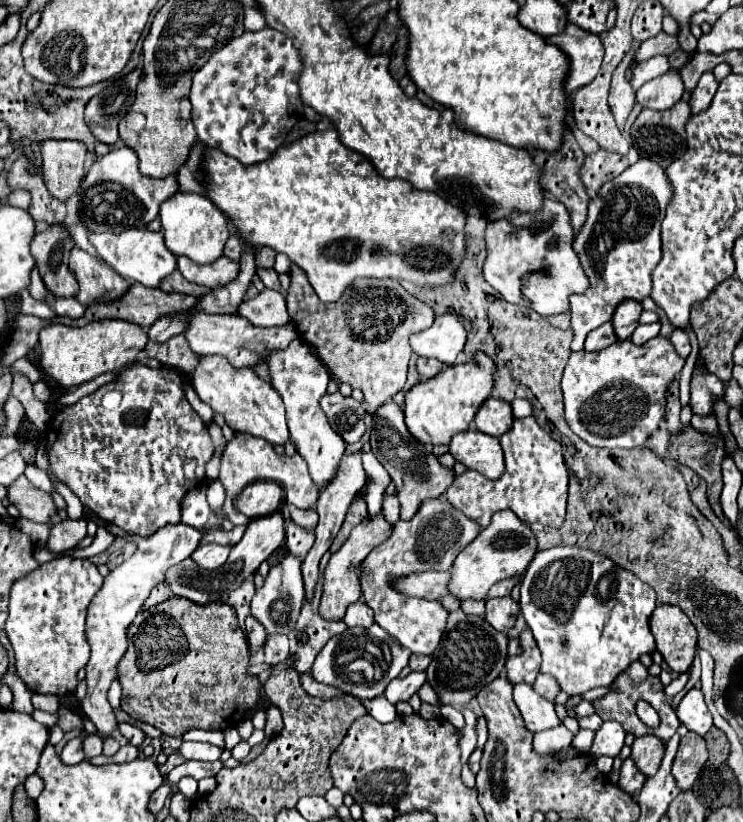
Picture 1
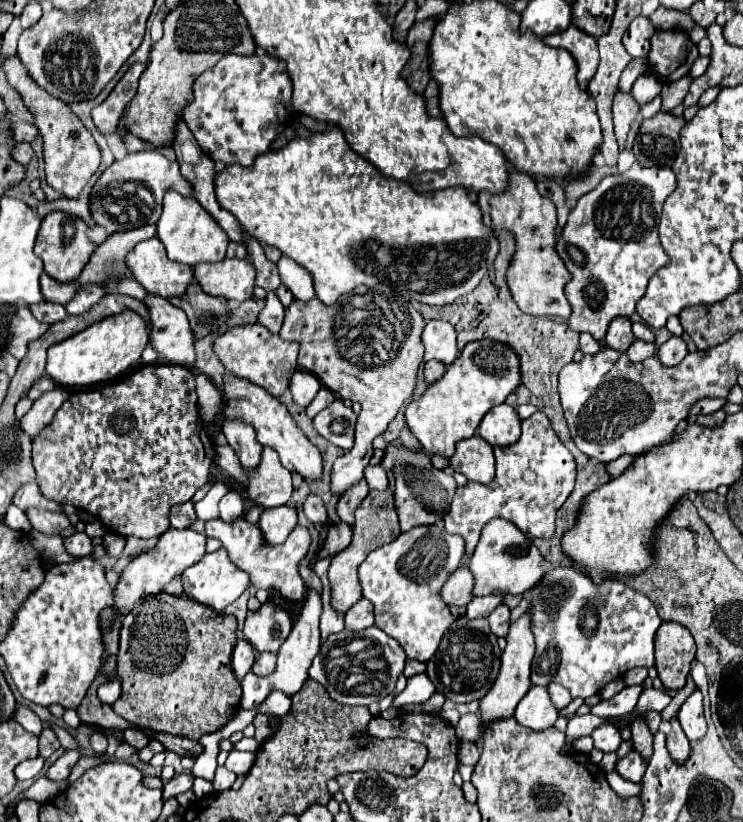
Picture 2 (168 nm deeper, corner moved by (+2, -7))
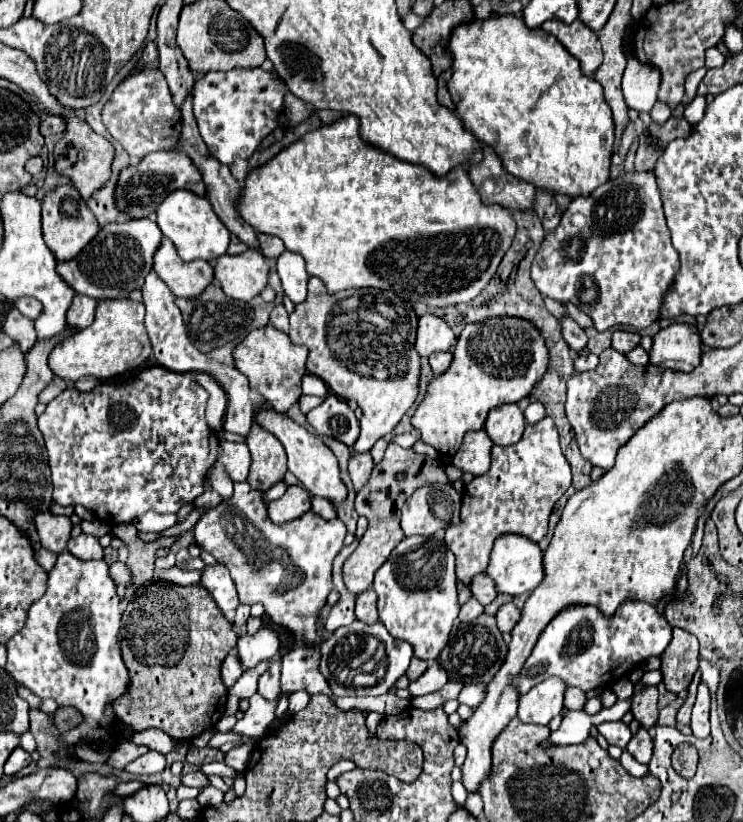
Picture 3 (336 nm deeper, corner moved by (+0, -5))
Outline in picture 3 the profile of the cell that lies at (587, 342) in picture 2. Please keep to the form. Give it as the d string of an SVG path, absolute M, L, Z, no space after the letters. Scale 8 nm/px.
M561 318L561 326L563 326L563 338L571 346L571 350L581 352L583 348L587 348L587 334L581 326L577 326L573 318Z

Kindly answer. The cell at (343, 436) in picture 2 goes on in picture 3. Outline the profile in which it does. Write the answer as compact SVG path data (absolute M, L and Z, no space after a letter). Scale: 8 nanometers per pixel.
M329 394L327 400L307 414L307 422L317 430L317 434L331 436L349 448L359 436L359 422L345 400Z

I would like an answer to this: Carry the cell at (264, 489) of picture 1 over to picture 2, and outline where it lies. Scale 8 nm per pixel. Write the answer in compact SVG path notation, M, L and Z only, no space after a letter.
M263 446L261 462L255 468L255 472L249 474L249 486L247 486L249 500L261 504L263 508L275 508L287 504L291 492L293 492L291 472L287 472L281 466L279 456L273 448Z

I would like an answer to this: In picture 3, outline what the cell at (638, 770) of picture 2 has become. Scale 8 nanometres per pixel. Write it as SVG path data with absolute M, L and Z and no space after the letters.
M639 728L639 732L631 738L631 742L625 748L639 764L649 764L651 754L653 754L653 740L651 734L643 728Z

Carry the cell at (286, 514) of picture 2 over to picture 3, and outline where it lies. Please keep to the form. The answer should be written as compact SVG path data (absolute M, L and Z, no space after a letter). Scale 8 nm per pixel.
M289 486L287 492L283 494L283 498L279 498L277 502L271 502L267 506L267 514L273 524L285 524L293 518L299 518L309 508L311 508L309 492L301 486Z

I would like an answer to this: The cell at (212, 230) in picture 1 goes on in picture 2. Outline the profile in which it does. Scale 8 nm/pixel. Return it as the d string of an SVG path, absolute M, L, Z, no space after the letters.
M167 192L163 200L163 212L157 222L157 236L167 248L167 256L181 264L201 264L201 262L219 262L225 258L225 250L229 244L227 232L211 220L211 214L195 200L185 198L179 192Z

